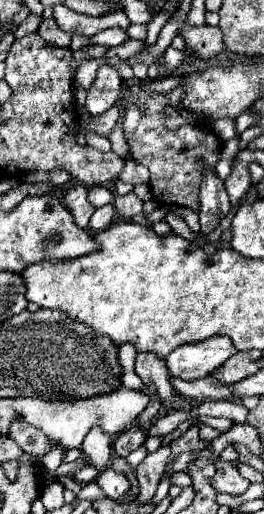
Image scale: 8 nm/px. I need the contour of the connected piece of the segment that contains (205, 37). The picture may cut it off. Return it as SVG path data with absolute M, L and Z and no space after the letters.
M187 21L181 25L181 33L185 37L185 45L187 49L191 49L193 53L197 53L201 59L209 59L217 53L221 53L223 41L221 41L221 31L219 27L191 27L187 25Z

